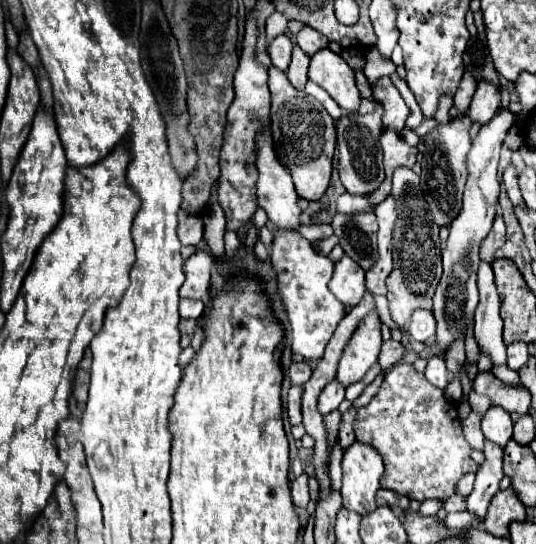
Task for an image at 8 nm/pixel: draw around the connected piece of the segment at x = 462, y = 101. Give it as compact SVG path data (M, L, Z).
M464 72L462 76L462 82L454 94L454 106L464 114L470 106L470 100L472 100L472 94L476 92L476 80L470 72Z

